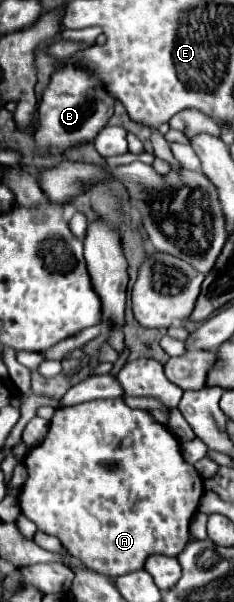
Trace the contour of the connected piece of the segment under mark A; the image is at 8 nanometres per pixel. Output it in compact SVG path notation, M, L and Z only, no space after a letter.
M101 398L101 400L89 400L77 406L69 406L69 408L57 408L53 418L51 418L51 428L47 432L47 438L33 450L29 450L27 458L25 458L25 466L29 470L29 478L21 488L19 494L19 502L21 502L21 510L27 518L31 518L39 530L53 534L61 540L61 544L65 546L67 552L71 552L73 556L81 558L81 562L87 564L87 568L99 572L99 574L107 574L111 578L141 570L147 556L151 554L165 554L165 556L177 556L179 552L183 552L185 544L187 544L187 532L189 532L189 522L197 512L199 500L205 494L205 486L203 486L203 478L199 476L199 472L183 458L181 454L181 446L179 440L167 430L167 426L159 426L159 422L155 422L155 418L151 418L151 414L147 410L137 410L137 408L129 408L123 398Z

